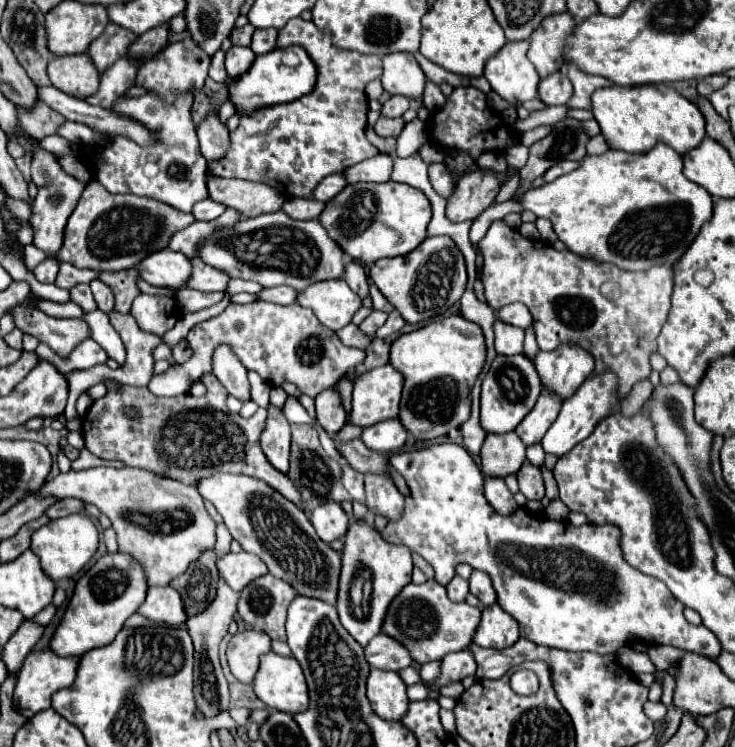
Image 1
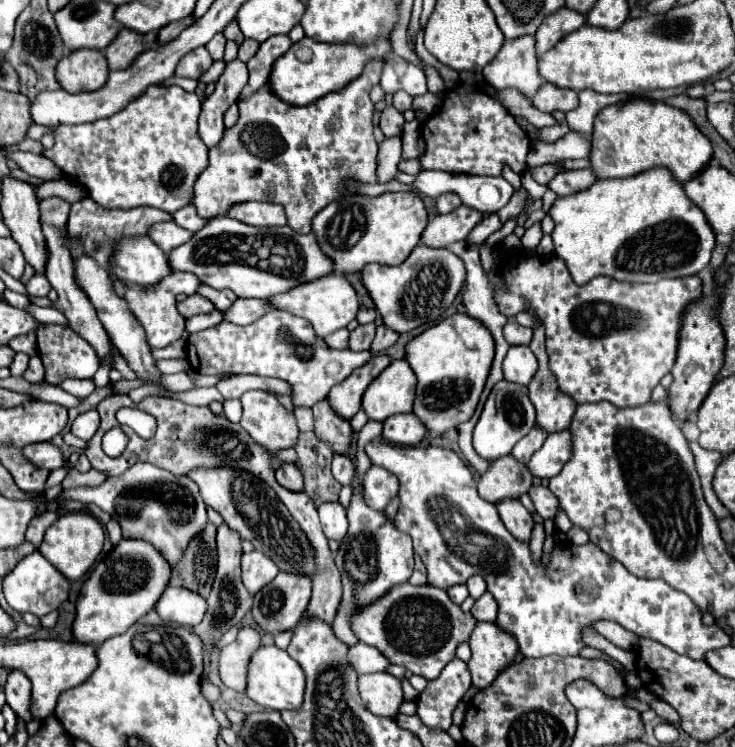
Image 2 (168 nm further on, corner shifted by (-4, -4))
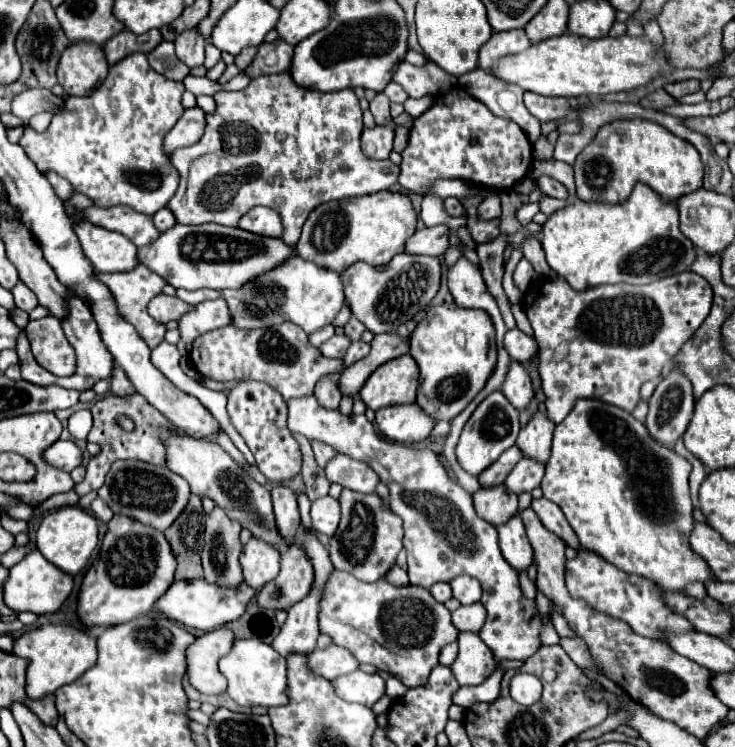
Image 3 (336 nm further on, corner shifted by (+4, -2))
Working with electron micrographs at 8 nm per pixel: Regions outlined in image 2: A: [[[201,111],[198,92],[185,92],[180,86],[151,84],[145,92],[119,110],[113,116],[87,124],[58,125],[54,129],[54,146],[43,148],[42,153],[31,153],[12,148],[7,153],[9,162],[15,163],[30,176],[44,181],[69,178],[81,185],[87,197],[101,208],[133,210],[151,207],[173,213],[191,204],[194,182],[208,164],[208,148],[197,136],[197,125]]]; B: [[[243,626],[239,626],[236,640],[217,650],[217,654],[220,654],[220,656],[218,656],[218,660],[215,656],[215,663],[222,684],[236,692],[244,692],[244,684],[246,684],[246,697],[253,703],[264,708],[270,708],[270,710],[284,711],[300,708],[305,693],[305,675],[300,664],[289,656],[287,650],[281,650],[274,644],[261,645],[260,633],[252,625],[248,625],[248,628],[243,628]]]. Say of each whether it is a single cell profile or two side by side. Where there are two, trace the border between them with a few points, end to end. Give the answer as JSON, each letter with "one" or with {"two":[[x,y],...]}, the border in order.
{"A":{"two":[[40,155],[47,157],[64,175]]},"B":{"two":[[261,645],[248,658],[246,683]]}}

